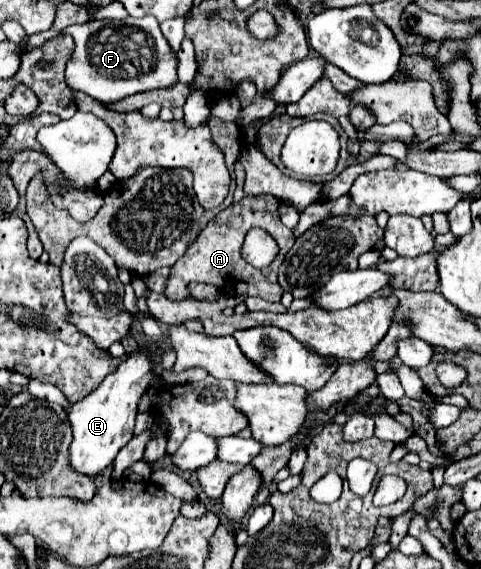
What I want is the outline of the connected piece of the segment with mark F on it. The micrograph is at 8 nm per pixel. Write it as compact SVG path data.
M154 17L122 19L122 21L88 21L66 29L76 49L66 65L66 83L74 91L82 91L100 103L114 103L148 89L170 87L176 77L176 55L170 51L160 25Z

